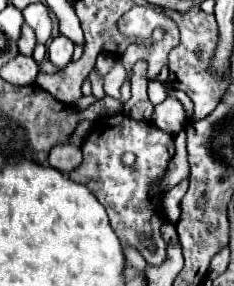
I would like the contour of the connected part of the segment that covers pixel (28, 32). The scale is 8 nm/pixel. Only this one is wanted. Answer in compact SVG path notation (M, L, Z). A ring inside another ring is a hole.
M24 24L24 30L22 30L22 38L20 38L20 52L22 54L26 54L26 56L32 56L32 52L34 52L34 46L36 46L36 38L34 38L34 30L28 26L28 24Z

